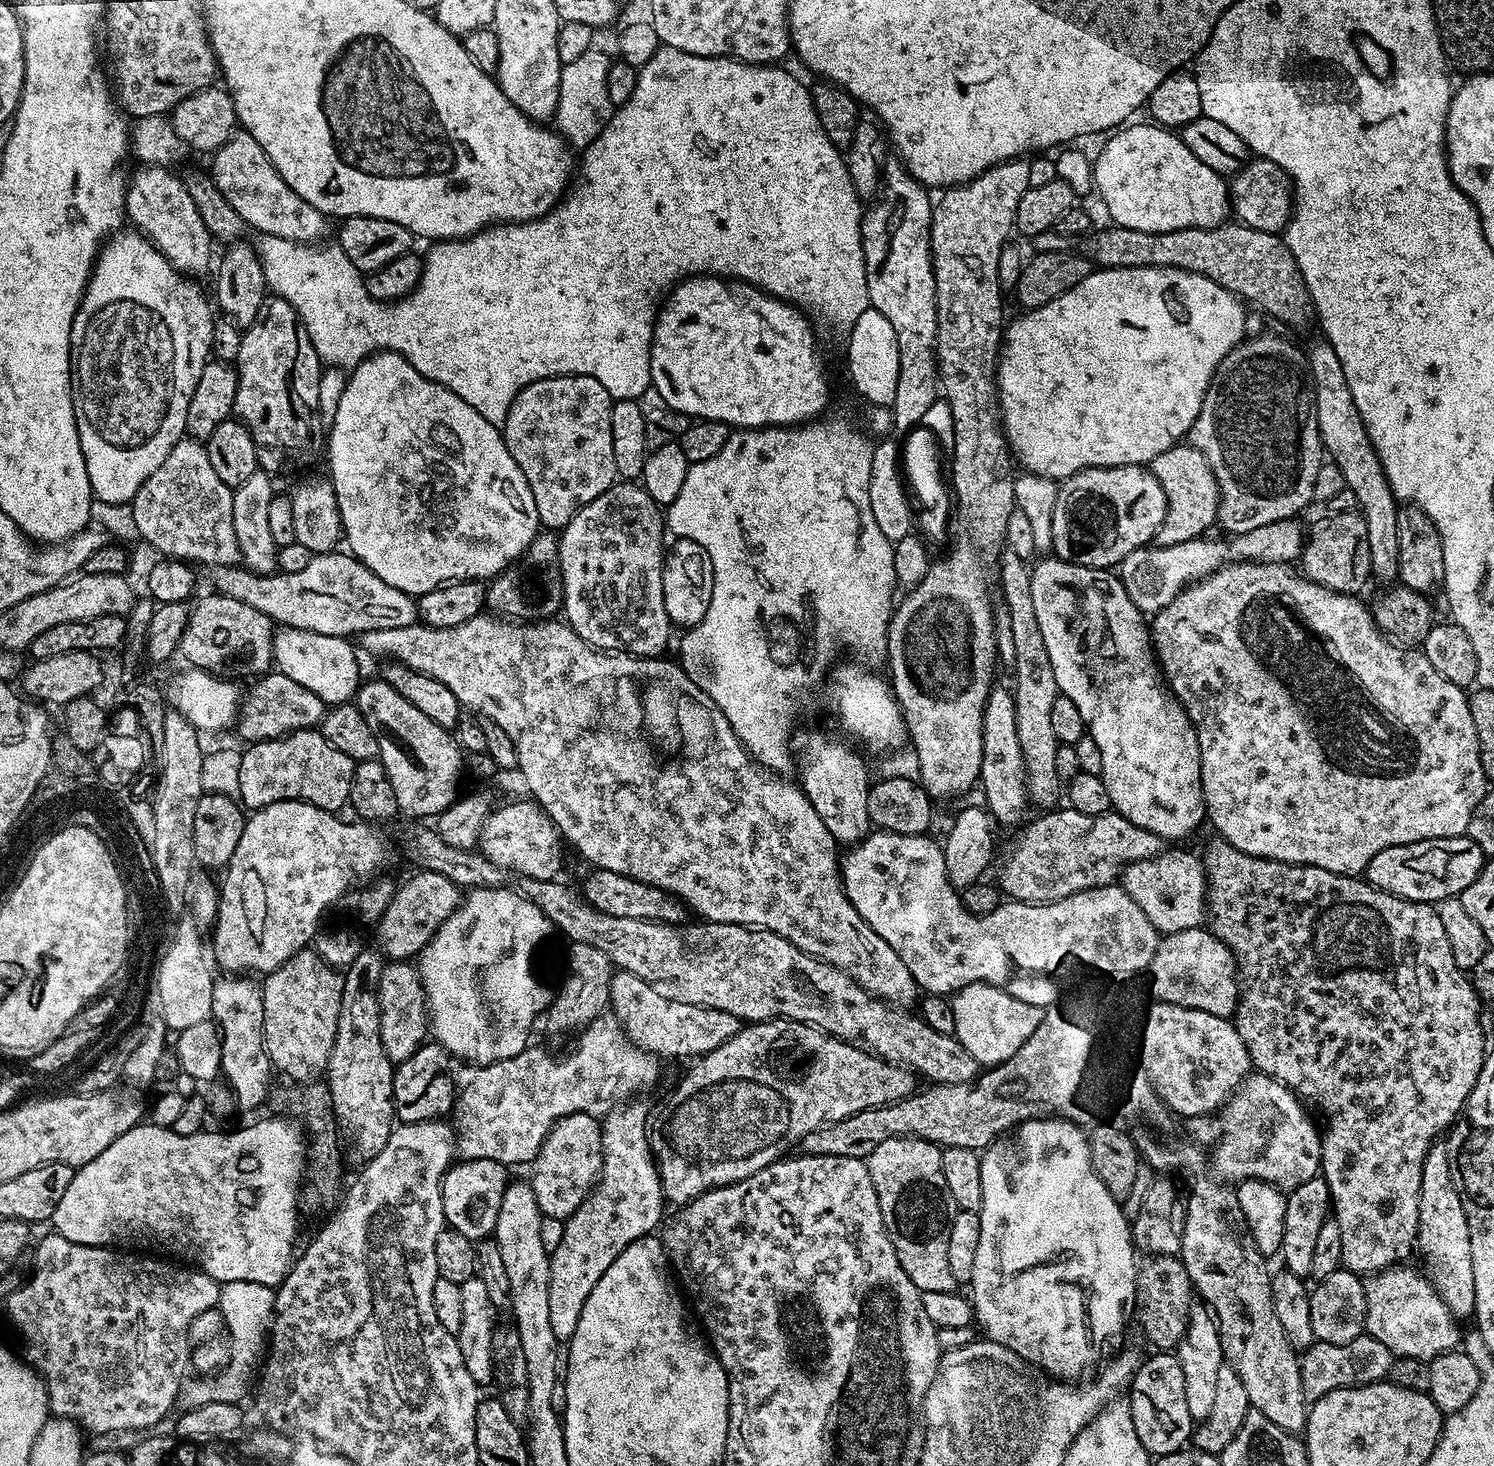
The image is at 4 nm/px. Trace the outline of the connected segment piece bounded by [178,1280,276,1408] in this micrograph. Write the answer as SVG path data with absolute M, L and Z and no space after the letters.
M235 1280L221 1285L217 1308L223 1314L225 1329L231 1342L230 1360L220 1372L212 1376L196 1376L187 1379L181 1385L178 1402L181 1407L189 1408L206 1405L207 1402L230 1402L231 1404L243 1403L244 1398L251 1393L259 1371L267 1357L267 1347L271 1341L272 1322L276 1312L275 1289L262 1283Z

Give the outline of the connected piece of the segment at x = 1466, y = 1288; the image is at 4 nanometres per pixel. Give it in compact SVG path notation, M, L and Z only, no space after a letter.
M1433 1143L1426 1154L1426 1162L1422 1166L1422 1190L1418 1206L1418 1252L1424 1255L1428 1263L1426 1269L1436 1292L1446 1302L1446 1306L1457 1318L1471 1317L1474 1310L1474 1266L1470 1262L1470 1226L1466 1226L1466 1210L1462 1210L1462 1198L1458 1198L1458 1190L1454 1190L1454 1178L1450 1178L1450 1162L1448 1150L1443 1143Z

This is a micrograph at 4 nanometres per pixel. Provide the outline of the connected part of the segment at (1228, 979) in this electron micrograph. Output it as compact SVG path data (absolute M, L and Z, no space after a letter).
M1201 926L1181 932L1167 933L1161 939L1158 950L1154 954L1150 965L1151 972L1152 990L1159 1003L1186 1006L1194 1010L1206 1010L1206 1014L1214 1014L1215 1016L1235 1017L1242 991L1242 981L1236 967L1236 956L1207 927Z

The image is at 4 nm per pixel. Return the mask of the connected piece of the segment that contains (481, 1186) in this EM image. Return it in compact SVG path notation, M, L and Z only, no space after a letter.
M490 1158L460 1160L444 1173L442 1182L442 1206L447 1227L466 1238L479 1242L495 1233L502 1200L510 1183L509 1169Z

